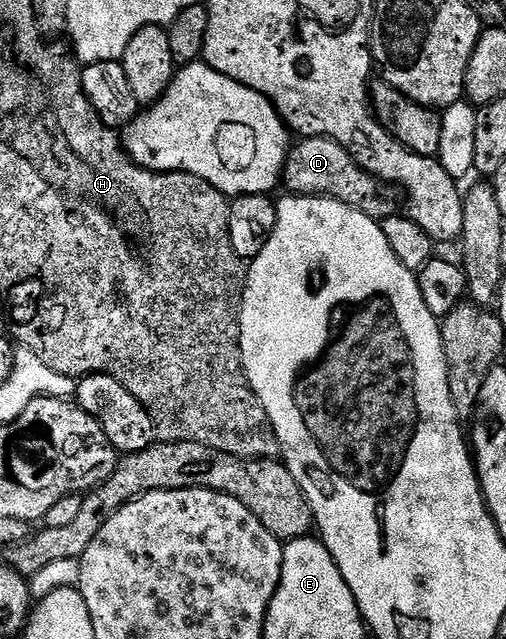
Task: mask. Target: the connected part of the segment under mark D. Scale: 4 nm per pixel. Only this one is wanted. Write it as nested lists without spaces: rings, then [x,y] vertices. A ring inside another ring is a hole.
[[[314,137],[313,139],[301,138],[299,142],[297,147],[295,144],[289,150],[282,176],[283,186],[285,188],[288,186],[293,196],[333,199],[342,205],[350,205],[350,209],[358,209],[358,213],[366,213],[366,217],[377,221],[397,214],[397,188],[366,173],[366,169],[362,169],[354,161],[351,153],[342,145],[338,145],[338,141]]]

